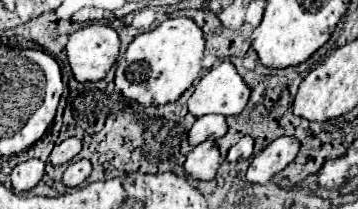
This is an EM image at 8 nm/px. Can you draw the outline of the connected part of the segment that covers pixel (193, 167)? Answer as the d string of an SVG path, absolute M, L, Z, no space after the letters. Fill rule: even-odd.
M206 140L186 156L184 162L186 174L198 180L212 180L216 176L216 170L220 168L220 150L214 140Z

